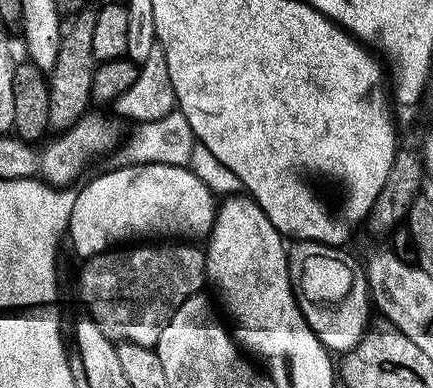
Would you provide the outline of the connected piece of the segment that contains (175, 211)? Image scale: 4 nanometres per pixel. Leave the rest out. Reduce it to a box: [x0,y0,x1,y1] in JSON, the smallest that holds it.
[67,164,215,258]

